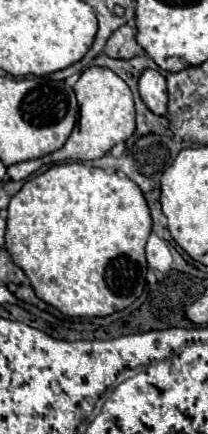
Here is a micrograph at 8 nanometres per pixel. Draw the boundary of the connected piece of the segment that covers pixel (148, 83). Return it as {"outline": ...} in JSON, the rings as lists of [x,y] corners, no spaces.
{"outline":[[[146,69],[140,77],[140,97],[144,105],[156,113],[156,115],[166,115],[168,111],[168,91],[166,91],[166,79],[154,71]]]}

